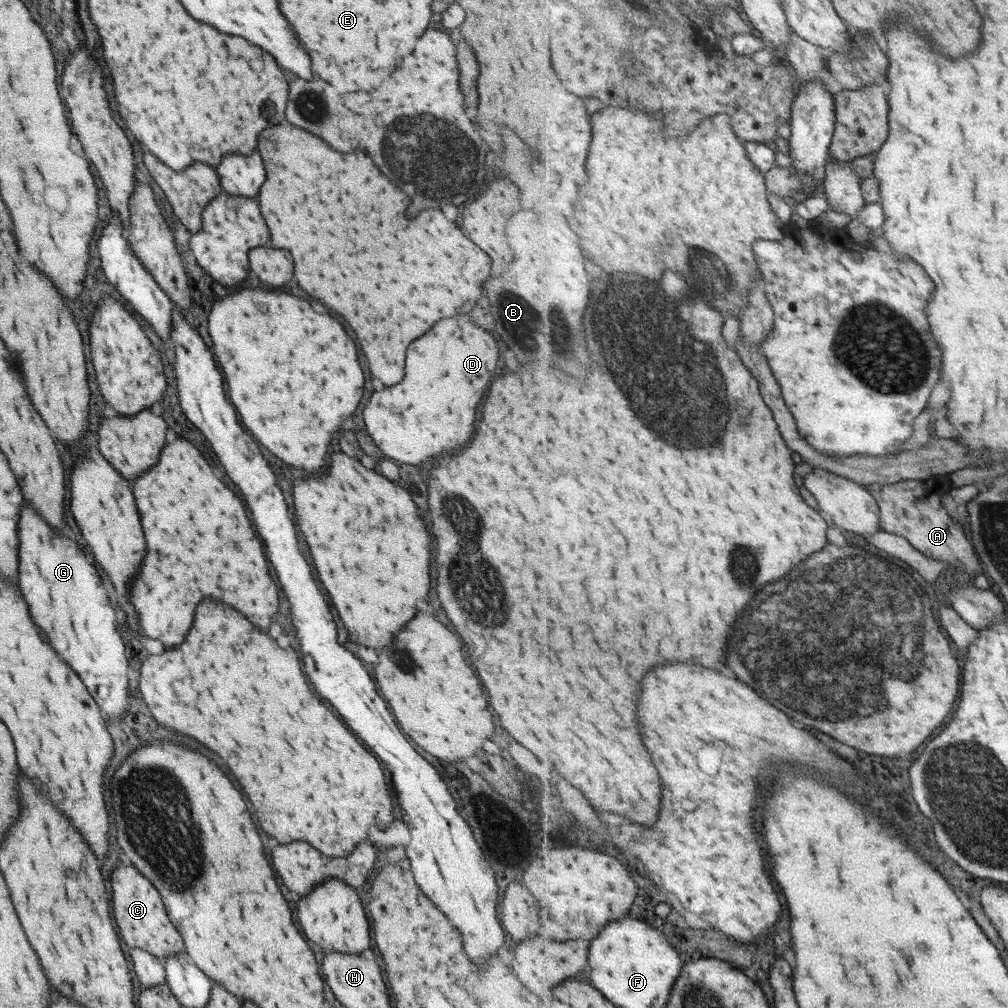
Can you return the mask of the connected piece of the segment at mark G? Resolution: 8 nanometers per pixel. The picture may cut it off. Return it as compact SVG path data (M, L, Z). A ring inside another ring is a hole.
M27 502L21 504L17 527L17 587L31 620L47 636L47 644L57 656L85 684L102 718L115 720L127 708L127 658L115 629L115 612L97 570L74 541L52 530Z

